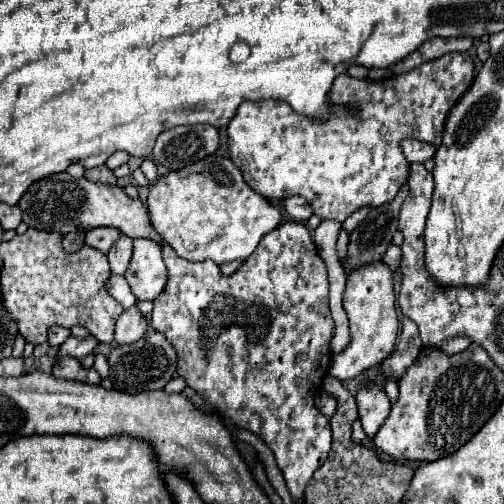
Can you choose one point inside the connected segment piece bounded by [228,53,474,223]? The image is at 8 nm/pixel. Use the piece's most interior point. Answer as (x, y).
(343, 162)

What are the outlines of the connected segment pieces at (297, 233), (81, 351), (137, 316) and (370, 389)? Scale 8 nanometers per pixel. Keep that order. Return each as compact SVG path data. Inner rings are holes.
M284 221L278 229L270 231L254 249L254 253L242 261L242 265L236 269L236 273L232 273L230 277L222 275L218 265L212 261L184 261L182 257L178 257L174 253L172 247L162 247L164 253L164 261L168 267L168 285L164 289L164 293L160 293L160 297L154 299L154 311L152 311L152 327L156 331L160 331L178 351L178 373L188 381L188 387L192 387L198 395L204 397L204 401L208 401L214 407L220 407L222 417L230 419L236 427L240 429L248 429L252 433L256 433L258 437L264 439L264 443L272 449L278 467L284 473L284 479L288 483L292 501L300 501L304 497L304 485L312 479L314 471L326 461L328 451L330 451L330 441L332 441L332 433L330 433L330 423L328 419L314 407L314 395L322 385L322 379L326 377L328 369L330 369L330 361L332 361L332 353L330 353L330 341L334 337L334 319L330 315L328 309L328 273L326 273L326 265L322 261L322 257L318 255L318 249L312 241L310 231L306 229L304 223L298 221Z
M88 335L86 339L78 339L78 337L68 337L66 343L60 347L60 353L58 355L72 355L72 357L78 357L82 359L84 355L92 353L94 347L98 345L100 341L94 337L94 335Z
M134 305L134 307L126 309L126 311L118 317L114 341L116 341L118 345L136 343L146 331L148 331L148 321L146 321L146 317L140 313L140 309Z
M366 383L364 387L358 389L356 403L358 403L360 421L366 435L374 437L376 429L386 421L392 407L390 399L386 397L384 387L380 387L378 383Z

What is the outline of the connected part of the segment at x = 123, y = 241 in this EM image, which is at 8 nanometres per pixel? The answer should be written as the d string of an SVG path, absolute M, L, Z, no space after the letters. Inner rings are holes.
M120 235L120 239L116 241L116 245L110 249L108 253L108 261L110 261L110 269L116 275L124 275L128 265L132 259L132 239Z

